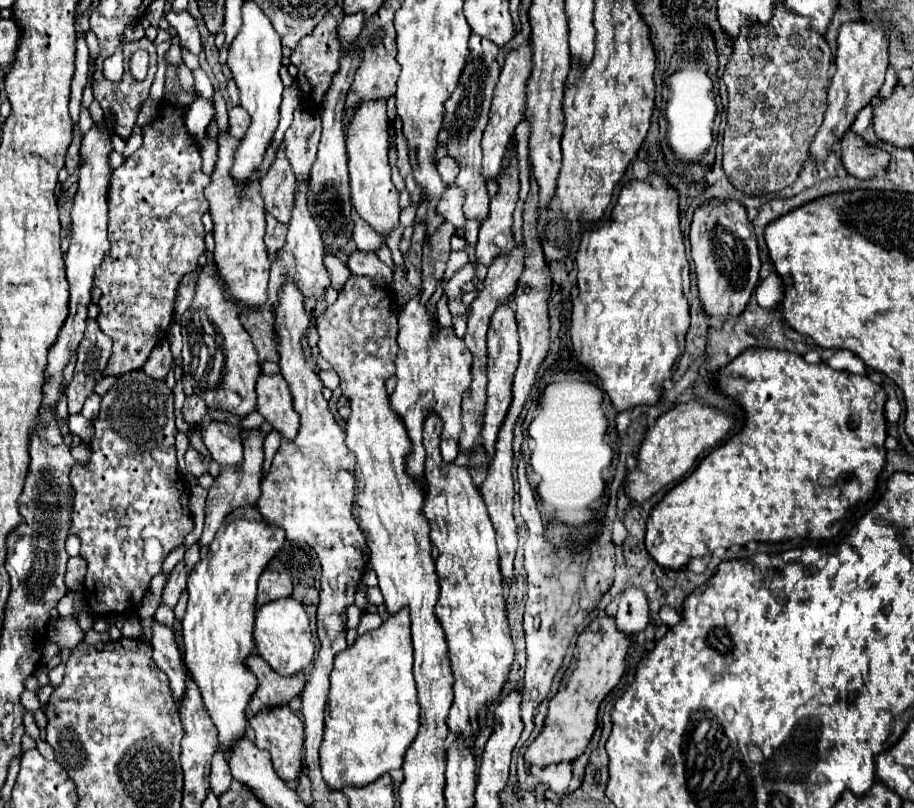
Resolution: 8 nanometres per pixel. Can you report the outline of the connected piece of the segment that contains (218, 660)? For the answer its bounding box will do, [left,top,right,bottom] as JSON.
[182,507,284,757]

